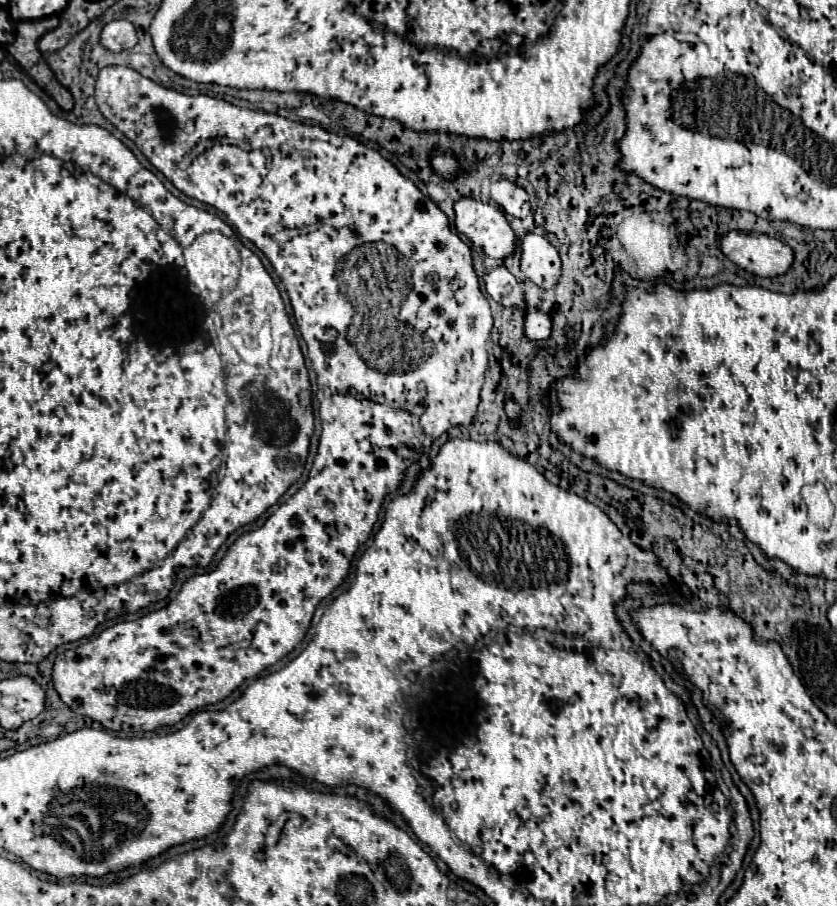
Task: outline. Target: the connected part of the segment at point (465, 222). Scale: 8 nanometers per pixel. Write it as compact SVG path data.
M462 197L454 203L456 229L492 259L506 259L516 249L516 235L500 207Z

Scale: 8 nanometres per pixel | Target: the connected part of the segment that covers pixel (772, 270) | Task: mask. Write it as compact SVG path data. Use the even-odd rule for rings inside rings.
M730 231L720 239L722 253L738 267L758 277L778 277L790 269L794 251L776 237Z

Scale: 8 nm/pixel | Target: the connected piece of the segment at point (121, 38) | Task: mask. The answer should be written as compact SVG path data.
M116 19L116 21L110 21L102 29L100 41L110 51L124 51L124 49L132 49L138 43L138 37L136 37L136 29L130 21Z

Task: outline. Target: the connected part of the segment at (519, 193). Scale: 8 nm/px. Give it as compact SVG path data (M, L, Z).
M500 179L490 185L490 197L512 217L520 217L520 213L530 211L530 197L528 193L514 185L512 181Z

